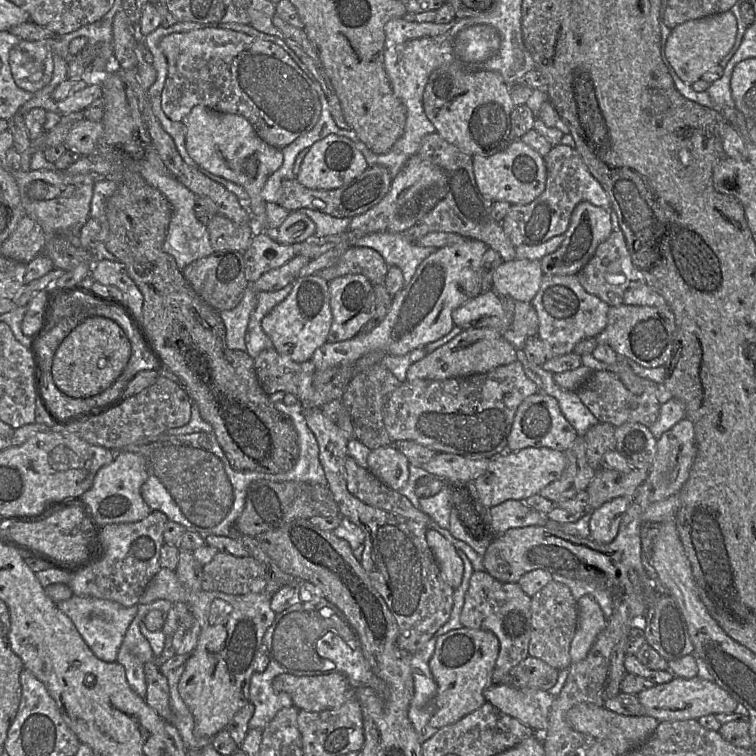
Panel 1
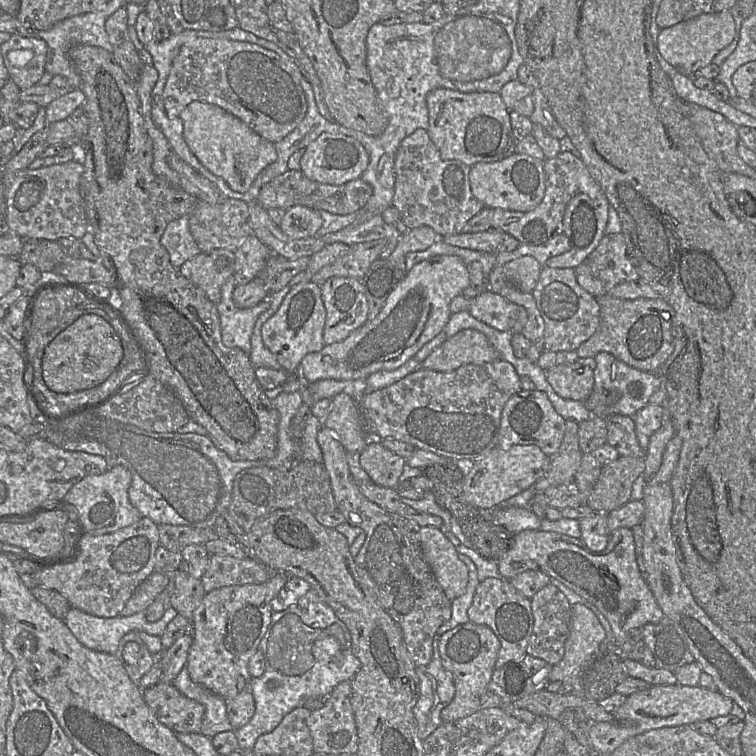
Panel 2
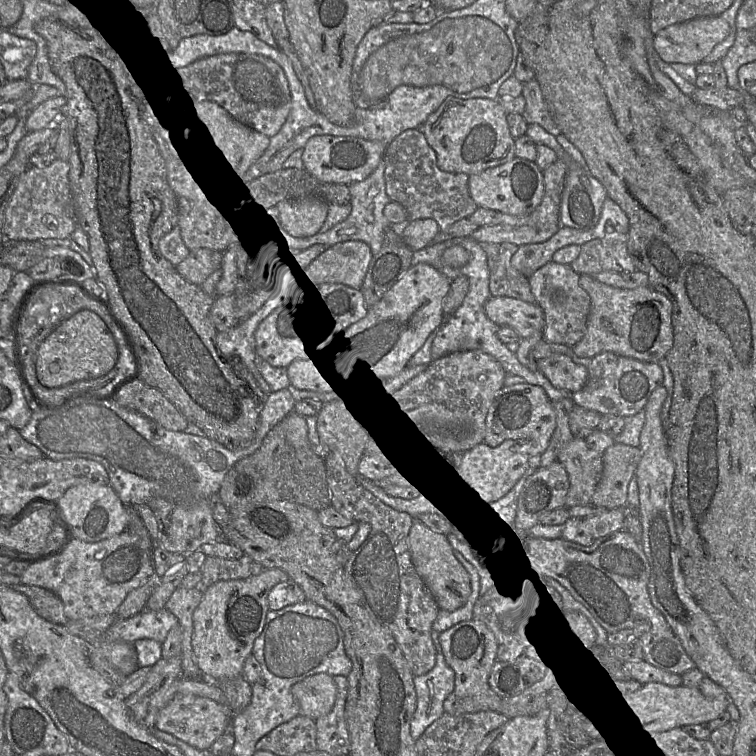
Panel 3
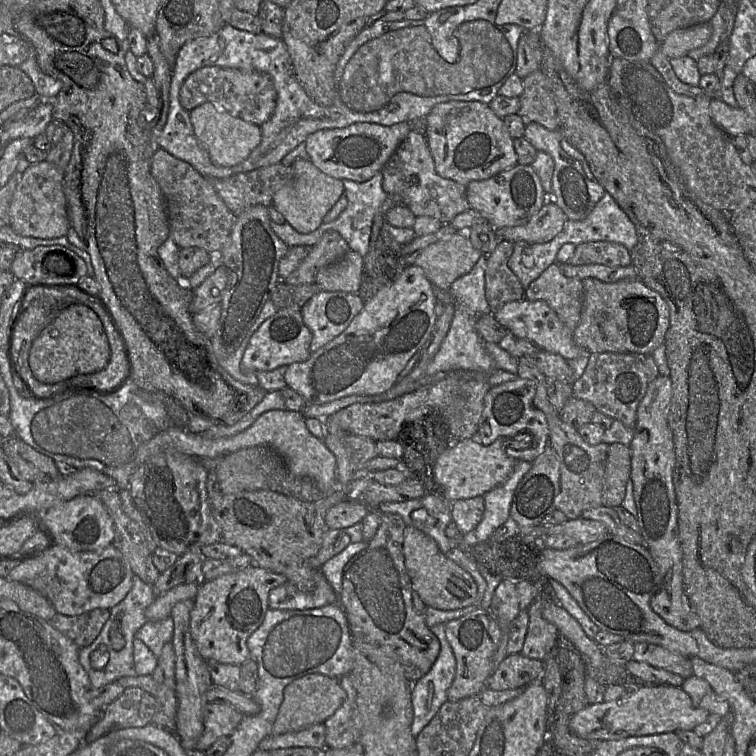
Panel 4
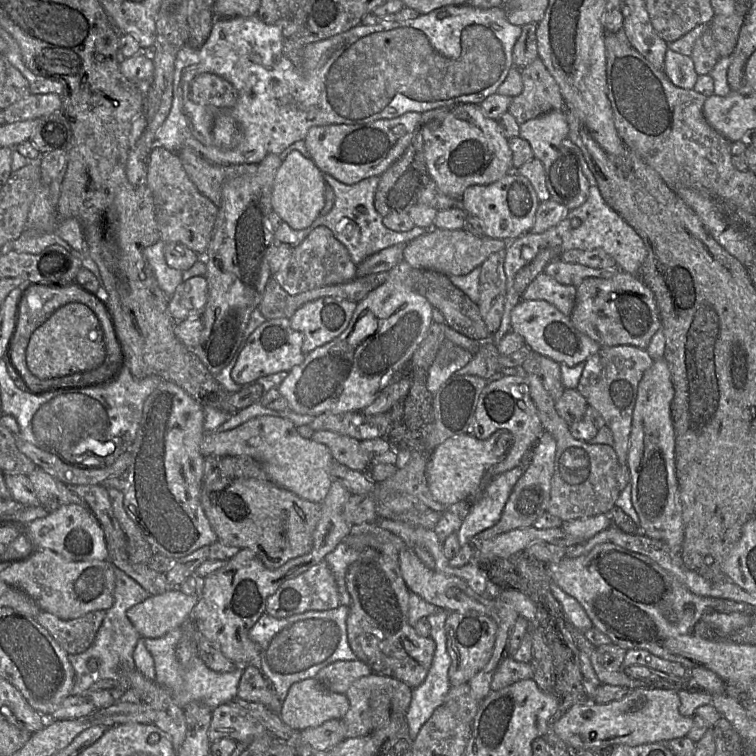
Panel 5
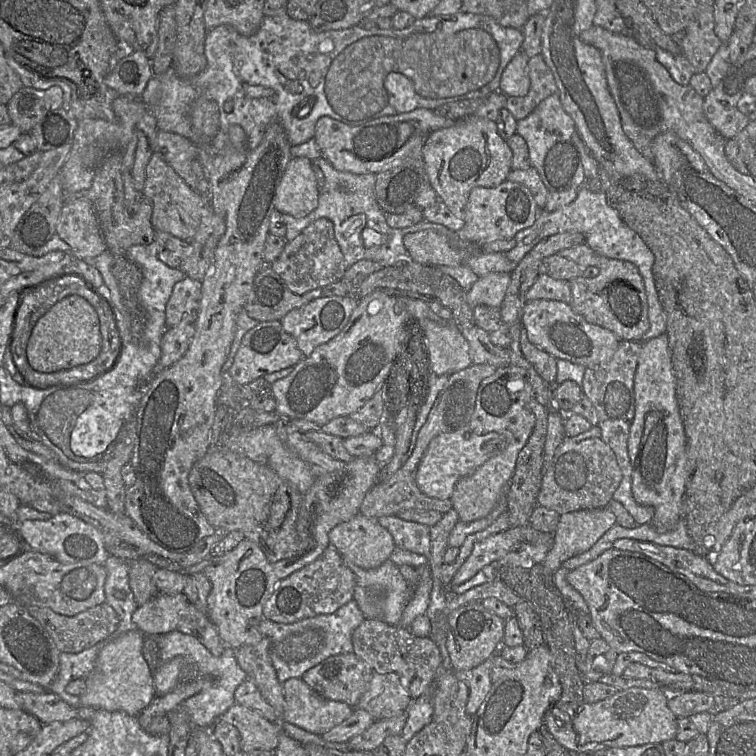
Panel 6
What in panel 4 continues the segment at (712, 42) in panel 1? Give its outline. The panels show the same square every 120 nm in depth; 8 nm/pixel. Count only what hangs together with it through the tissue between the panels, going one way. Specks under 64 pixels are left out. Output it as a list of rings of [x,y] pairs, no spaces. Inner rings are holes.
[[[709,22],[679,28],[668,34],[660,43],[660,49],[669,59],[682,57],[705,45],[711,34],[712,26]]]

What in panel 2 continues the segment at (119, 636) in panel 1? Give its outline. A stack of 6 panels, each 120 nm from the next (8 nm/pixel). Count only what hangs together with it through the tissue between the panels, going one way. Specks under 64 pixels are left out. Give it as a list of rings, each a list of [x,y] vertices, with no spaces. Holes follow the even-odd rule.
[[[171,606],[167,607],[164,615],[157,622],[148,622],[144,612],[137,612],[130,616],[116,616],[111,618],[90,615],[80,609],[71,607],[64,622],[76,639],[87,648],[115,655],[121,639],[131,631],[146,632],[161,637],[168,623],[176,617],[178,612]]]

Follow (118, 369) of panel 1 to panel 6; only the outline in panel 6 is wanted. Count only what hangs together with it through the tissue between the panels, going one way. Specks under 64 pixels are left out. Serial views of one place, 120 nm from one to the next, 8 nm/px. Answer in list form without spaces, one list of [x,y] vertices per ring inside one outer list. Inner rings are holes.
[[[69,295],[53,305],[37,321],[28,340],[26,356],[34,370],[52,373],[91,362],[99,355],[101,346],[97,312],[83,297]]]

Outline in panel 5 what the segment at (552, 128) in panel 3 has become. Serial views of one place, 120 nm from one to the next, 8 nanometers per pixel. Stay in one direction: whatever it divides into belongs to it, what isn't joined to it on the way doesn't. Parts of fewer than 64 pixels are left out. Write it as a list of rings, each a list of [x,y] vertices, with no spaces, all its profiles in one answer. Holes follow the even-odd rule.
[[[540,58],[521,69],[523,91],[513,97],[508,108],[521,125],[552,110],[563,110],[560,87]]]

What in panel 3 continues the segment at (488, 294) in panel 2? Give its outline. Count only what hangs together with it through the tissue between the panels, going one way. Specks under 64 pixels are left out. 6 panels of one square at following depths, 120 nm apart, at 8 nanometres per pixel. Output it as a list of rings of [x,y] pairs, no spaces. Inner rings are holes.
[[[491,296],[484,306],[485,314],[498,326],[508,326],[515,330],[521,339],[529,338],[542,332],[545,326],[544,312],[537,303],[527,303],[511,297]]]

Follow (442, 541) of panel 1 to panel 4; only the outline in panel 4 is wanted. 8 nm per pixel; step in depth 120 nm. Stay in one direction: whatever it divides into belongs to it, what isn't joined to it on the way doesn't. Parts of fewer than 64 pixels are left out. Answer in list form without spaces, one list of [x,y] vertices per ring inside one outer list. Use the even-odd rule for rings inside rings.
[[[414,526],[404,530],[403,554],[412,587],[427,607],[456,610],[475,603],[477,585],[472,576],[441,552],[436,541]]]

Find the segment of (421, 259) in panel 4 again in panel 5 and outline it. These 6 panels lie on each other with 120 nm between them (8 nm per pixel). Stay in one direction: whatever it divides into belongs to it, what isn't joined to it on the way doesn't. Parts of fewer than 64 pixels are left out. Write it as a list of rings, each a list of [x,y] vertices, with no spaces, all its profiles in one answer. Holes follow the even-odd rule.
[[[441,228],[428,229],[405,244],[404,260],[412,268],[433,269],[447,276],[466,275],[474,268],[481,266],[493,253],[506,249],[508,242],[514,239],[496,239],[488,236],[475,236],[465,229],[448,230]]]

